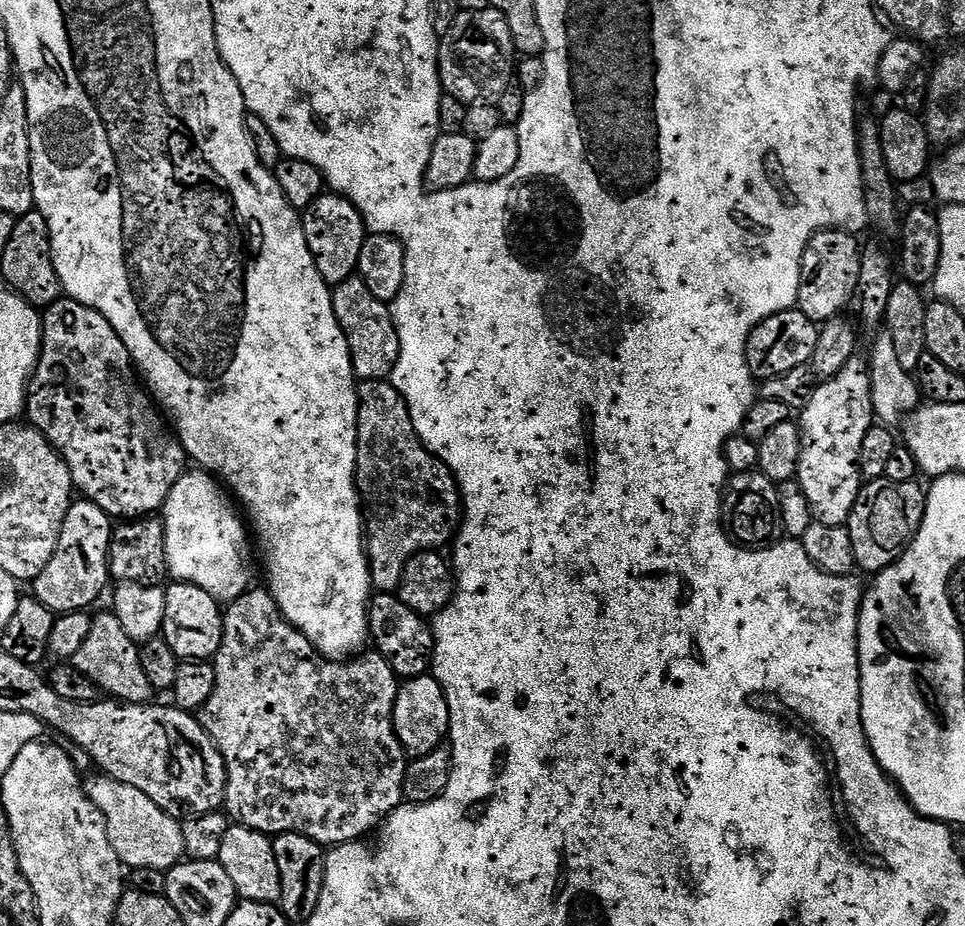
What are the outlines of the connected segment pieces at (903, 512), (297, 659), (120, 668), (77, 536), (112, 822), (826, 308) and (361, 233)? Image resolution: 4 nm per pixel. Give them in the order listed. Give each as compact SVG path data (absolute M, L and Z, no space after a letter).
M876 478L860 489L854 510L846 525L850 542L854 542L857 569L879 574L895 564L912 544L924 520L925 489L916 484L899 484L889 478Z
M249 590L244 593L243 596L238 597L236 600L231 601L227 605L226 615L224 617L224 638L222 640L222 646L220 647L220 653L214 657L214 667L216 670L216 685L214 686L214 694L209 700L204 703L202 711L199 713L198 719L201 724L203 724L204 729L212 736L212 741L217 744L220 748L221 754L224 756L224 764L228 768L228 788L224 791L224 803L226 805L226 812L229 817L235 818L237 816L239 823L245 828L253 828L259 832L266 832L269 834L283 834L285 832L296 832L299 836L305 836L310 838L314 842L318 842L322 846L335 846L337 844L351 844L353 842L359 841L364 838L371 828L379 829L381 825L385 823L386 817L391 814L395 808L399 808L402 803L402 788L392 776L384 776L384 767L388 764L388 752L384 749L384 736L391 737L393 735L392 721L389 719L391 717L394 706L396 705L396 693L398 691L398 677L396 671L389 666L388 663L384 661L384 657L380 655L379 652L372 650L369 651L369 656L361 655L359 658L361 660L356 660L353 664L348 664L349 662L337 662L335 660L329 660L320 655L317 652L313 644L308 641L300 631L286 617L280 613L280 607L274 602L271 592L267 590L261 590L261 592L256 592L257 590Z
M111 611L98 615L92 621L92 629L82 650L72 657L71 667L77 668L86 678L90 678L101 693L109 692L111 699L125 704L146 704L153 699L154 689L146 670L142 670L142 658L137 641L122 630L122 622Z
M80 498L73 502L64 519L54 558L34 581L35 599L42 601L54 614L91 609L91 604L103 594L104 583L110 580L110 549L114 543L112 524L113 517L103 512L93 500Z
M100 774L97 777L97 780L87 781L86 791L92 805L104 816L108 837L121 864L129 869L167 870L177 867L186 856L181 821L163 812L150 797L142 794L142 790L125 784L123 780L114 780L107 774Z
M825 230L817 232L804 252L800 267L800 293L796 299L798 310L818 326L837 319L860 287L860 253L862 244L850 232Z
M325 194L320 196L303 213L302 223L310 254L318 266L318 274L335 286L348 280L358 269L358 258L362 254L366 229L360 211L344 196Z

